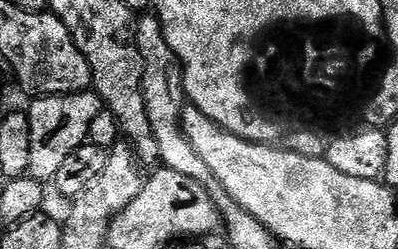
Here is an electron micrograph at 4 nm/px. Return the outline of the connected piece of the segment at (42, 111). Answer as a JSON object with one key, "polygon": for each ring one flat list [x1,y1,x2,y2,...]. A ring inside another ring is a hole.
{"polygon":[[94,91,66,93,63,97,35,97,31,109,26,110,31,124,31,146,29,147,29,173,40,183,54,182,57,171,80,147,88,144,91,124,105,106]]}

